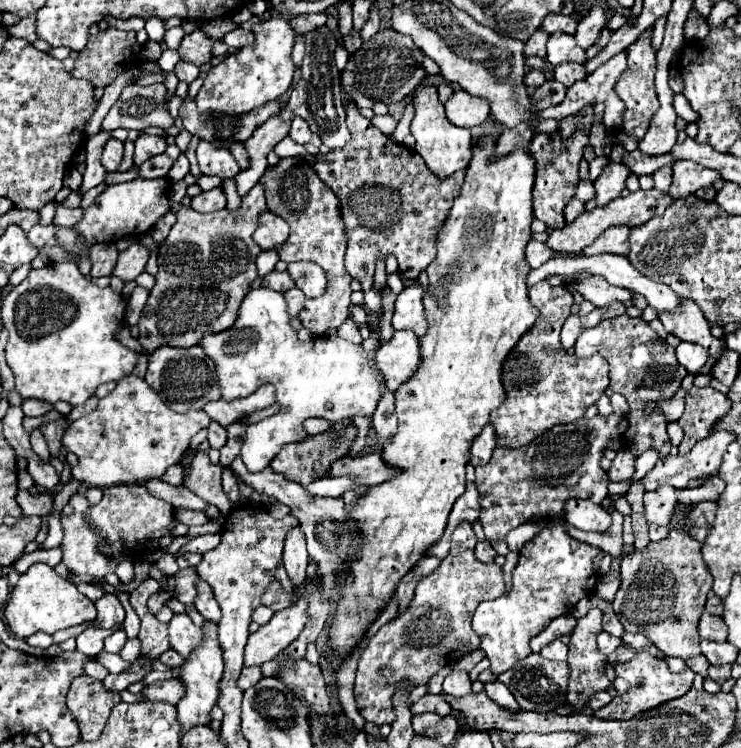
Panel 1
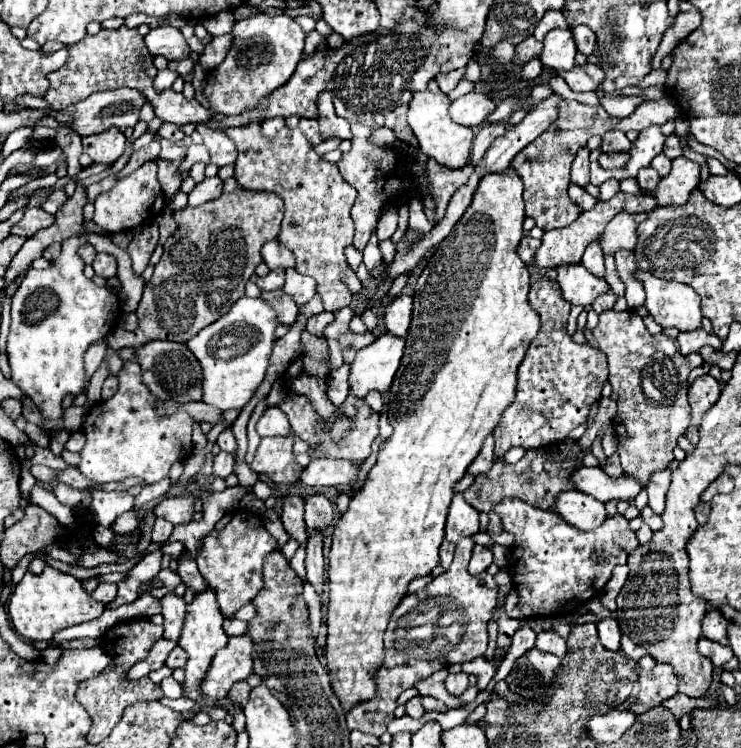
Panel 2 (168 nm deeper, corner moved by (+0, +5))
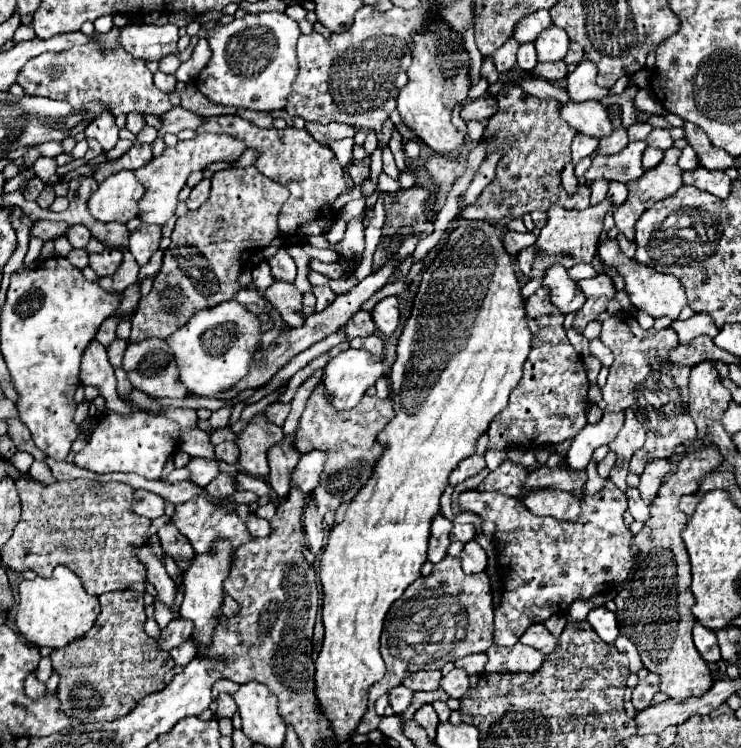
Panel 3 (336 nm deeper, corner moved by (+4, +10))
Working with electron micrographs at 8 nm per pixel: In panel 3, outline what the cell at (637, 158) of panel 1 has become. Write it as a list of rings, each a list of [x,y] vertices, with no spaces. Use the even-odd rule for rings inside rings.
[[[568,99],[566,103],[558,103],[558,111],[562,115],[562,119],[592,137],[606,137],[612,133],[612,123],[608,119],[606,107],[600,101],[586,101],[586,103],[576,103],[572,99]]]

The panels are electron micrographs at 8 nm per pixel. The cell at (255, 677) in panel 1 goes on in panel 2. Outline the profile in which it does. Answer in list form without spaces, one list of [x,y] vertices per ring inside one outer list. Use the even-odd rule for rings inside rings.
[[[238,680],[238,682],[234,682],[234,686],[230,688],[230,692],[228,692],[228,698],[232,700],[232,702],[238,702],[240,706],[244,706],[246,704],[246,698],[248,698],[248,694],[250,694],[250,684],[246,682],[246,680]]]

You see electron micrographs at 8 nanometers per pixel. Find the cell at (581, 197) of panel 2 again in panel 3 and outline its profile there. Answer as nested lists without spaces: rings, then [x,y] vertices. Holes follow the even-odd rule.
[[[568,163],[568,165],[562,169],[560,177],[562,177],[564,189],[566,189],[568,193],[574,193],[574,189],[578,187],[578,181],[576,181],[576,175],[574,175],[574,163]]]

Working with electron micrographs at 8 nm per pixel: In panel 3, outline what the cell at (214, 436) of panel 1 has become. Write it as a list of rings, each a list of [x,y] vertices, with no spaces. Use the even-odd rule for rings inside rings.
[[[230,441],[216,445],[216,457],[220,461],[224,461],[224,463],[236,463],[238,461],[238,455],[240,455],[238,453],[238,447],[234,443],[230,443]]]

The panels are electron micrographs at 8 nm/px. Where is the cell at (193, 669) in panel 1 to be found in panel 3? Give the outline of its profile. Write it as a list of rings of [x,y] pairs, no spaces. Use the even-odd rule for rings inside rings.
[[[216,541],[218,545],[214,545],[214,549],[210,553],[204,555],[196,555],[190,569],[184,571],[184,601],[180,607],[180,617],[188,619],[194,623],[194,635],[192,641],[200,641],[204,645],[210,643],[212,637],[212,629],[218,623],[218,619],[214,617],[214,611],[218,611],[222,607],[222,581],[228,577],[230,569],[232,569],[232,555],[234,549],[230,549],[232,545],[228,541]]]

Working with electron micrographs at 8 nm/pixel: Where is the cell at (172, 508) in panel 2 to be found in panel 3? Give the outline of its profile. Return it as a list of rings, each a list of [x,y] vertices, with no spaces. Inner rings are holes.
[[[136,489],[132,511],[136,515],[140,515],[140,517],[146,517],[146,519],[162,517],[164,515],[164,499],[158,497],[158,495],[154,495],[154,493],[150,493],[150,491]]]

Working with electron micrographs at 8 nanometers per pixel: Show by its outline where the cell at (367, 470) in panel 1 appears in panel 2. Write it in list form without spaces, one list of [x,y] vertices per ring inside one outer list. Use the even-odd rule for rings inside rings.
[[[312,458],[308,468],[302,472],[302,482],[306,486],[354,486],[360,474],[360,466],[348,460],[334,458]]]

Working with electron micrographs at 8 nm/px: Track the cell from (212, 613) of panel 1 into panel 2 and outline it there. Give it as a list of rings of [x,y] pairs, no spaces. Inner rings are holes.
[[[182,554],[182,556],[180,556],[178,574],[182,576],[184,584],[186,584],[188,588],[192,588],[196,594],[208,588],[208,586],[206,586],[206,580],[204,580],[204,578],[202,578],[202,574],[198,572],[198,566],[196,566],[196,562],[194,562],[194,560],[190,560],[186,554]]]

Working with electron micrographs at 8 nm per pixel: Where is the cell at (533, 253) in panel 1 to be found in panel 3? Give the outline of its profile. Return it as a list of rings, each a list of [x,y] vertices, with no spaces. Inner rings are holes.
[[[506,231],[506,233],[502,235],[504,249],[508,251],[508,255],[510,255],[510,257],[516,257],[520,249],[534,245],[534,241],[536,241],[536,235],[534,235],[534,233],[518,233],[518,231]]]

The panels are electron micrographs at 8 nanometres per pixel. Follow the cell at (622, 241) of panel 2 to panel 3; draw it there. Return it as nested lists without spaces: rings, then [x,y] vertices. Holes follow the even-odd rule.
[[[672,147],[664,151],[664,159],[656,167],[646,169],[640,179],[626,183],[628,199],[614,211],[616,227],[626,235],[626,239],[634,239],[634,225],[650,205],[682,187],[682,169],[676,165],[678,157],[680,149]]]

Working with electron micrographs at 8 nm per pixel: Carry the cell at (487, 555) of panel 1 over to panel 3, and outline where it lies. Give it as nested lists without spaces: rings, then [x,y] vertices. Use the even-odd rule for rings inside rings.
[[[470,541],[464,545],[464,549],[460,553],[460,561],[462,561],[464,573],[468,573],[468,575],[482,573],[486,569],[486,551],[476,541]]]

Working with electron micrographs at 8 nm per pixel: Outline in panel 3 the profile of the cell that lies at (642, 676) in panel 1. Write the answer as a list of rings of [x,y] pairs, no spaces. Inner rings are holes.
[[[648,673],[648,677],[642,679],[642,681],[634,687],[634,691],[632,691],[632,703],[634,703],[634,707],[636,707],[638,711],[646,709],[656,693],[658,693],[658,675]]]

